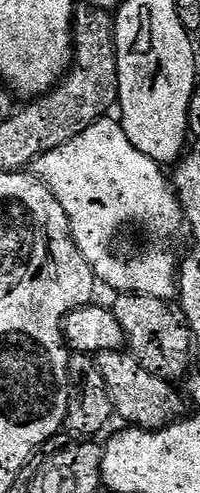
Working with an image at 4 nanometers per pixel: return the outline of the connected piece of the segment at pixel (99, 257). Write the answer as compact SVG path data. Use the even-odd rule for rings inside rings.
M110 120L94 121L68 143L40 155L32 162L32 172L46 184L52 195L56 195L60 207L64 207L76 247L84 255L84 259L90 262L94 276L101 284L103 281L104 284L111 285L118 293L173 298L178 293L180 261L177 256L174 258L166 249L150 249L129 261L126 257L117 257L110 250L110 233L120 232L125 225L143 225L150 233L170 233L174 229L174 224L180 221L178 194L174 192L171 178L167 174L166 177L162 174L165 173L163 166L148 159L144 151L136 151L136 147L132 147L132 139L124 135L121 120Z

